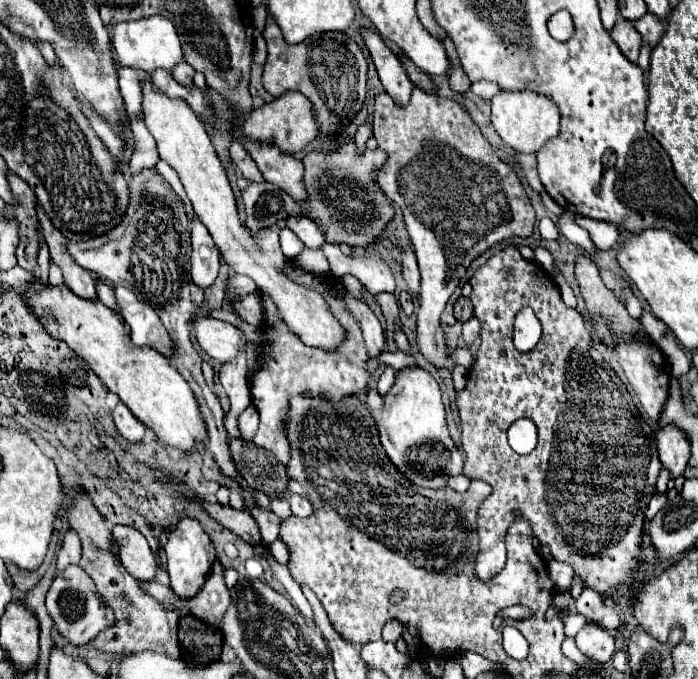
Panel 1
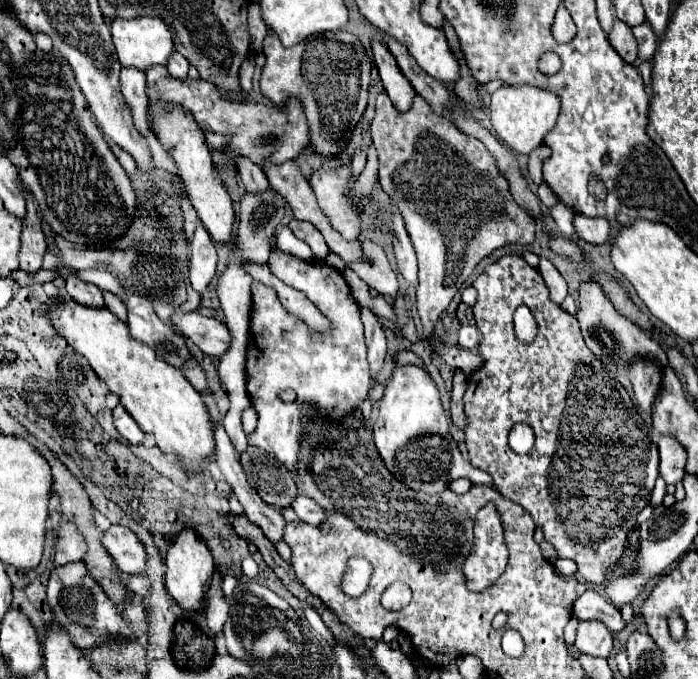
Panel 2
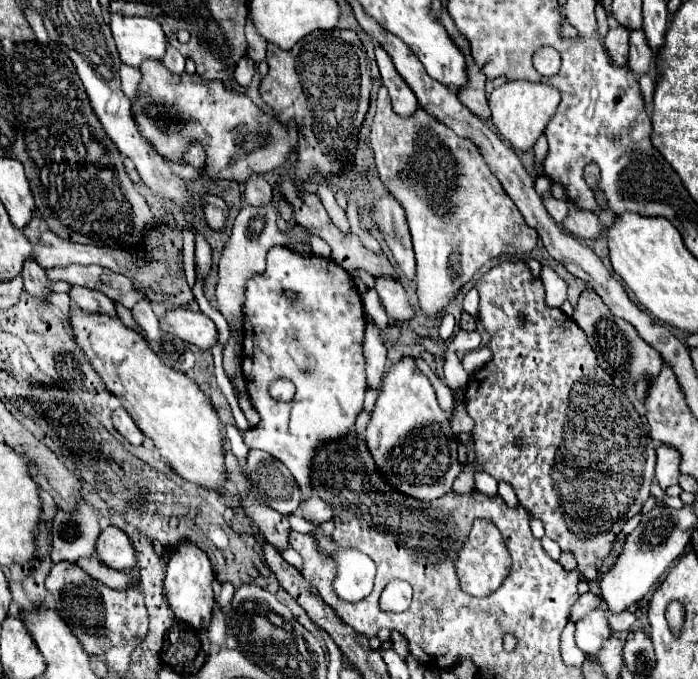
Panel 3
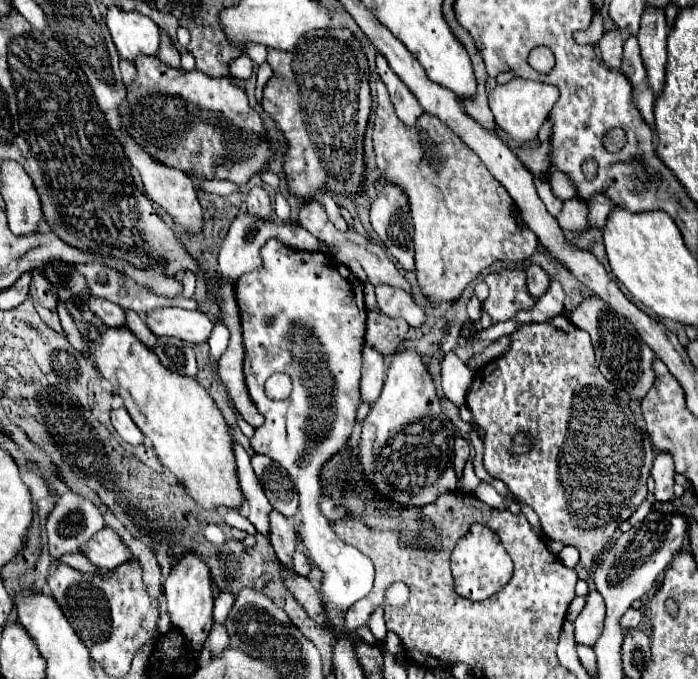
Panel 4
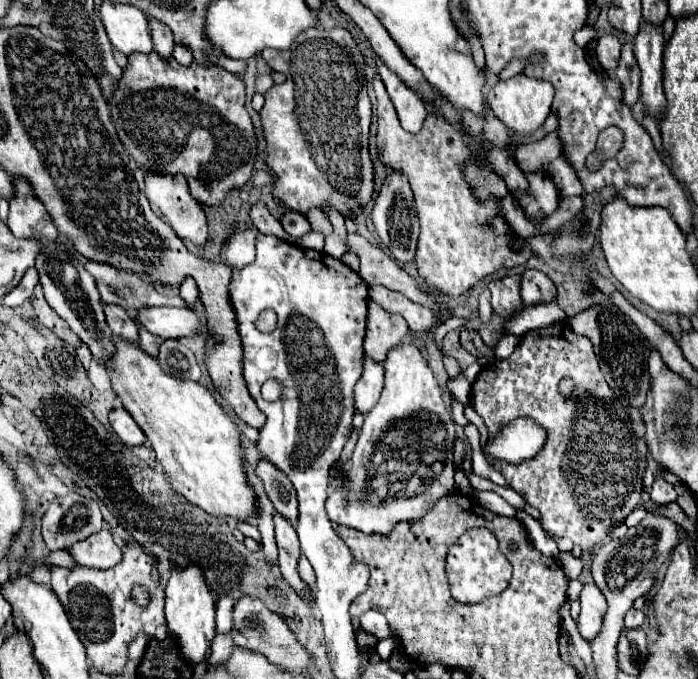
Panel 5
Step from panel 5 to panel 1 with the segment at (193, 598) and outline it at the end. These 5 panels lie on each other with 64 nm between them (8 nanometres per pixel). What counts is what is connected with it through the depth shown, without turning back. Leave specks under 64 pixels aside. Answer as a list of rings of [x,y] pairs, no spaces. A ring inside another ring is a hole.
[[[182,518],[176,528],[170,530],[168,542],[164,546],[166,552],[166,572],[170,576],[170,586],[180,598],[192,598],[204,584],[206,576],[212,570],[216,560],[216,550],[210,536],[200,528],[200,522],[194,518]]]

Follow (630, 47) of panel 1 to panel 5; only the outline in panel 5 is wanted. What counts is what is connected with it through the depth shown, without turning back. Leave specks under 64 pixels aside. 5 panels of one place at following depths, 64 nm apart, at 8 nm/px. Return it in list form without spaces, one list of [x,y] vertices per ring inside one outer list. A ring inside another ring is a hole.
[[[606,32],[606,34],[602,34],[598,38],[596,58],[602,64],[602,68],[606,72],[610,72],[610,74],[616,70],[616,66],[620,62],[620,46],[622,46],[620,40],[614,34],[610,34],[610,32]]]

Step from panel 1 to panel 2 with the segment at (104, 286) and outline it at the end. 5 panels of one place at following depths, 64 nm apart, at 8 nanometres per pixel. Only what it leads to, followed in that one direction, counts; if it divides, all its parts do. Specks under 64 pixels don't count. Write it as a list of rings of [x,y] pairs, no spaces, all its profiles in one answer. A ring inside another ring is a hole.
[[[102,292],[102,296],[104,296],[106,308],[108,308],[110,312],[114,312],[122,322],[126,322],[126,310],[124,310],[124,304],[120,302],[120,298],[118,298],[118,296],[112,296],[110,292]]]

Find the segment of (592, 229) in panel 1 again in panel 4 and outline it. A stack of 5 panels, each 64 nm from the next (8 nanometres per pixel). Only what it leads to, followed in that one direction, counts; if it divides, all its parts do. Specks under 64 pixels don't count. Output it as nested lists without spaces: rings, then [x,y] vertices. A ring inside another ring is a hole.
[[[575,196],[563,202],[562,212],[556,220],[568,232],[584,232],[590,226],[588,224],[588,206],[582,204],[582,200]]]

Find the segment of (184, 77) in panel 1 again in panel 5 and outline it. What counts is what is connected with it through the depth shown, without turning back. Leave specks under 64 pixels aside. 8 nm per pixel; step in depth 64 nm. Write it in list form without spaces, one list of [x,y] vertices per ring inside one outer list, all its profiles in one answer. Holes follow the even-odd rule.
[[[148,18],[150,26],[152,26],[152,40],[154,40],[154,50],[166,58],[172,60],[172,52],[174,52],[174,40],[172,40],[172,32],[168,30],[168,26],[164,26],[162,22],[156,22],[154,18]]]

